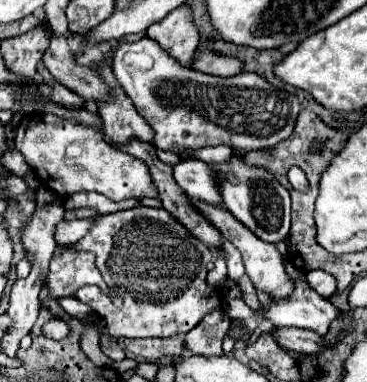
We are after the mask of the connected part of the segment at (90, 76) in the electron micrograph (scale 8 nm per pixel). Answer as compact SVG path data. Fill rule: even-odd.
M53 37L49 49L45 51L43 63L61 85L79 97L93 101L107 97L107 85L101 81L101 77L93 69L79 65L69 43L61 41L61 37Z

